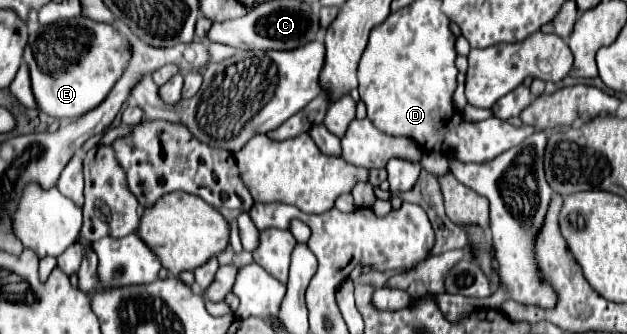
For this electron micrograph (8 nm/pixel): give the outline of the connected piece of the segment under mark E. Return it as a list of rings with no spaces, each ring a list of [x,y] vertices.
[[[74,17],[56,25],[42,25],[36,33],[30,33],[24,47],[24,63],[30,71],[36,105],[58,119],[78,119],[102,103],[120,79],[128,61],[130,51],[126,37],[122,37],[112,25],[94,23],[86,17]]]

